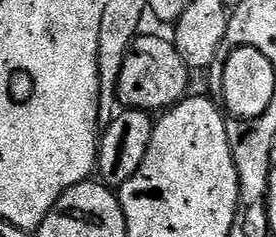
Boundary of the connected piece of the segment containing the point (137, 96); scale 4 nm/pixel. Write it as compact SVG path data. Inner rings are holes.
M145 34L135 39L125 56L116 92L123 108L166 112L188 97L187 85L190 84L193 74L187 69L185 60L181 60L181 52L177 52L170 37L158 38L155 34Z

